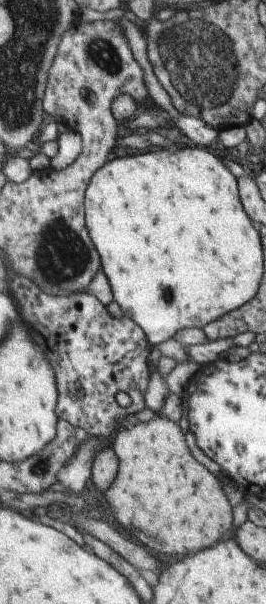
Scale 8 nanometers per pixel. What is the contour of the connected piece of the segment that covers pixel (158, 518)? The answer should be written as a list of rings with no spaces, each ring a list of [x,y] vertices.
[[[158,415],[148,422],[117,431],[112,446],[119,457],[119,473],[115,483],[104,493],[111,515],[135,541],[167,555],[197,554],[213,547],[221,539],[230,536],[235,523],[233,507],[223,491],[219,478],[205,465],[201,465],[191,449],[179,422]]]

